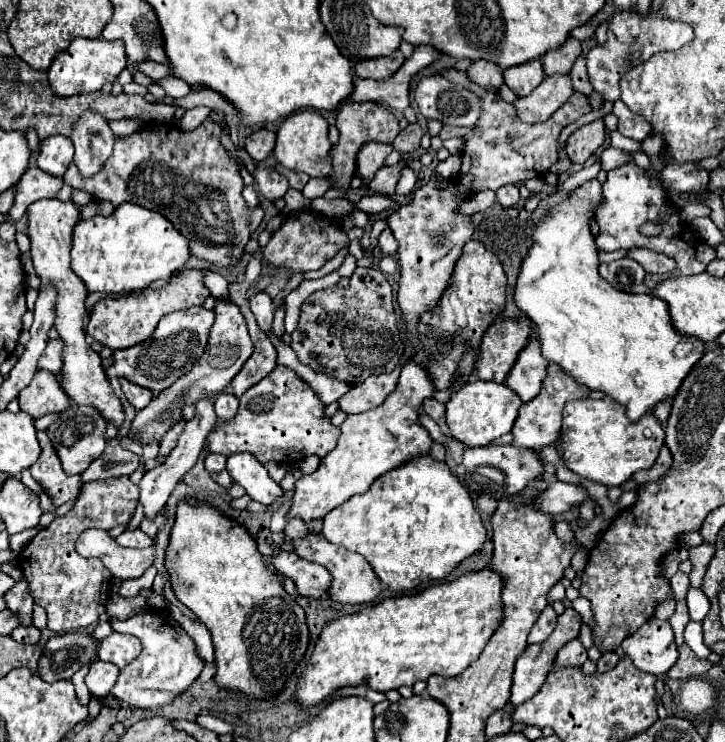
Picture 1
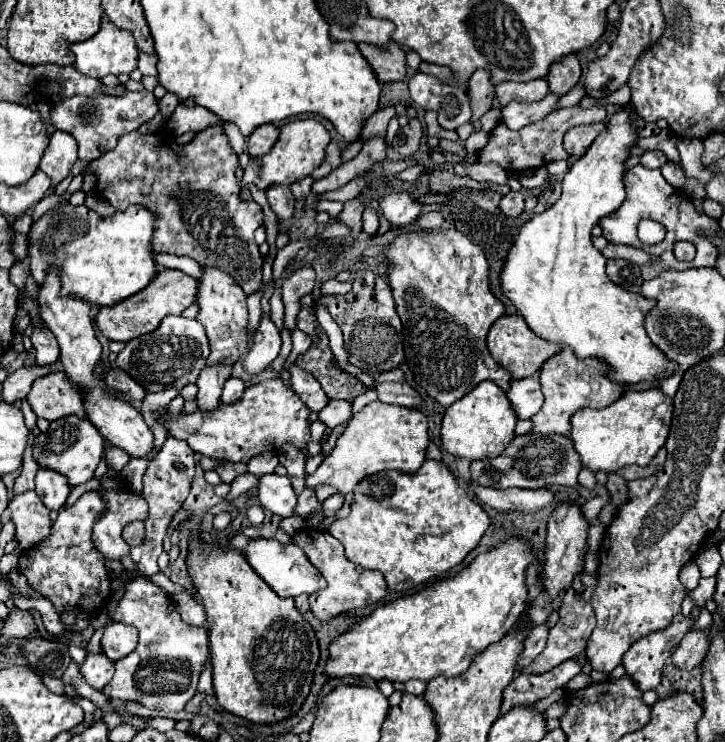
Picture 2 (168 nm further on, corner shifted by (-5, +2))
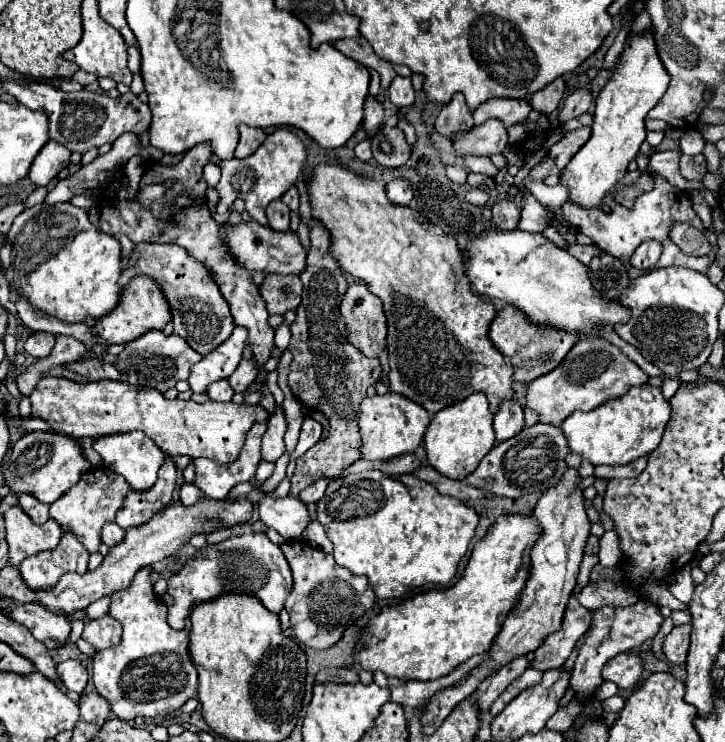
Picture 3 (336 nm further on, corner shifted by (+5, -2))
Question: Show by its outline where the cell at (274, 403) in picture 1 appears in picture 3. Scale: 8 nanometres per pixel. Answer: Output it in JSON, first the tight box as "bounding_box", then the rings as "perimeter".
{"bounding_box":[29,377,267,463],"perimeter":[[[45,377],[29,395],[33,415],[41,415],[55,431],[69,437],[105,437],[129,431],[143,431],[157,447],[169,455],[211,455],[207,459],[217,463],[231,463],[237,459],[245,435],[253,423],[265,423],[267,415],[259,405],[245,407],[237,403],[195,403],[181,399],[165,399],[161,391],[149,387],[133,387],[127,381],[95,381],[73,383],[63,377]]]}

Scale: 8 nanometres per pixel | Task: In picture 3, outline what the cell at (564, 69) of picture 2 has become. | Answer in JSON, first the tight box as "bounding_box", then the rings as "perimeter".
{"bounding_box":[529,77,565,115],"perimeter":[[[559,77],[559,79],[553,81],[551,85],[547,85],[545,89],[537,91],[537,93],[529,99],[529,105],[533,107],[533,111],[539,111],[539,113],[543,113],[543,115],[551,115],[553,111],[559,109],[563,95],[565,95],[565,81]]]}

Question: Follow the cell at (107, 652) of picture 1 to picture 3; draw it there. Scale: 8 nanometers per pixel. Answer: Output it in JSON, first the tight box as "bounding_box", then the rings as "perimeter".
{"bounding_box":[81,615,121,651],"perimeter":[[[109,615],[91,619],[89,623],[85,623],[81,637],[89,641],[93,647],[99,647],[99,651],[115,647],[121,641],[121,623]]]}

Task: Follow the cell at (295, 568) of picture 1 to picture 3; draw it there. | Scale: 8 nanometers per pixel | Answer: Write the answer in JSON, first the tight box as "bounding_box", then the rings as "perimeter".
{"bounding_box":[167,533,293,629],"perimeter":[[[245,533],[233,535],[217,545],[207,545],[199,553],[195,553],[177,573],[167,579],[167,593],[173,603],[169,605],[167,623],[173,629],[185,629],[187,617],[191,609],[199,603],[207,603],[217,599],[217,595],[239,593],[253,595],[261,599],[265,609],[271,613],[279,613],[285,603],[285,595],[289,595],[289,587],[293,583],[289,565],[285,555],[279,551],[279,545],[271,543],[265,533]]]}

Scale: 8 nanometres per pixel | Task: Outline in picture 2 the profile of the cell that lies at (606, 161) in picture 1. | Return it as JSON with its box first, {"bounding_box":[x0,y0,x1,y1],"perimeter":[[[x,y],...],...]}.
{"bounding_box":[639,151,667,169],"perimeter":[[[645,151],[641,157],[639,157],[639,163],[647,169],[659,169],[667,163],[667,157],[661,153],[661,151]]]}

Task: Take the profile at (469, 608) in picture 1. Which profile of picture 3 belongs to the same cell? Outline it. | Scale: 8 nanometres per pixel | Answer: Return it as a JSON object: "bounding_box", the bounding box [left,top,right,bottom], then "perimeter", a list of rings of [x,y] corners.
{"bounding_box":[355,513,541,681],"perimeter":[[[511,513],[497,517],[495,523],[489,527],[487,535],[473,545],[465,573],[453,587],[419,593],[411,599],[405,599],[403,603],[385,607],[379,615],[371,619],[371,627],[367,627],[363,631],[363,637],[359,639],[359,653],[355,655],[355,661],[361,665],[361,669],[383,671],[387,677],[425,681],[449,675],[457,665],[465,663],[473,655],[487,653],[505,617],[521,599],[521,591],[531,573],[529,553],[539,537],[541,537],[541,527],[537,525],[537,519],[533,519],[531,515]]]}

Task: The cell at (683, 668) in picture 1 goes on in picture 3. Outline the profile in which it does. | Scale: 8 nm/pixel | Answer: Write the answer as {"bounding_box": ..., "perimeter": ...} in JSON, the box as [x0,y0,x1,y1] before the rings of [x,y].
{"bounding_box":[663,625,691,665],"perimeter":[[[681,625],[681,627],[673,627],[673,631],[665,637],[663,641],[663,653],[667,655],[673,655],[673,665],[683,665],[685,659],[687,659],[687,649],[689,649],[689,633],[691,633],[691,625]]]}

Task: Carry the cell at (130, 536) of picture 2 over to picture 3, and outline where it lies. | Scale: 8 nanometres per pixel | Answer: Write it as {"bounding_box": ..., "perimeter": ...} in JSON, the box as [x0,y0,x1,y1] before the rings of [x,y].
{"bounding_box":[101,523,125,547],"perimeter":[[[107,523],[103,529],[101,529],[101,541],[109,547],[121,543],[121,539],[125,537],[125,531],[121,527],[117,527],[117,523]]]}

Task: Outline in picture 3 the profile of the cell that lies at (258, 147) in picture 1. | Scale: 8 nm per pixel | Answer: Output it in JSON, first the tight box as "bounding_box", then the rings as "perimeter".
{"bounding_box":[235,125,265,159],"perimeter":[[[239,125],[239,145],[235,149],[235,157],[237,159],[245,159],[249,157],[253,151],[257,151],[257,147],[265,141],[265,131],[263,129],[253,129],[249,125]]]}

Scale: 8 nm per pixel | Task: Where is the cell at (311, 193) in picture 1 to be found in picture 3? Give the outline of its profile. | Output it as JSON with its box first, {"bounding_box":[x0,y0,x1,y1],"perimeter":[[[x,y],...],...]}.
{"bounding_box":[363,95,385,135],"perimeter":[[[367,95],[367,99],[365,99],[365,121],[363,121],[363,125],[369,131],[369,135],[373,135],[373,133],[379,131],[379,127],[383,125],[383,119],[385,119],[383,105],[377,101],[377,97]]]}

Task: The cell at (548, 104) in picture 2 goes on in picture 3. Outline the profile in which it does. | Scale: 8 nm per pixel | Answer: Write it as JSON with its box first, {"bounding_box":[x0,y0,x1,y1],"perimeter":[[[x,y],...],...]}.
{"bounding_box":[453,119,507,157],"perimeter":[[[497,119],[485,121],[485,125],[475,125],[463,137],[453,141],[457,157],[491,157],[503,153],[507,145],[507,127],[501,127]]]}

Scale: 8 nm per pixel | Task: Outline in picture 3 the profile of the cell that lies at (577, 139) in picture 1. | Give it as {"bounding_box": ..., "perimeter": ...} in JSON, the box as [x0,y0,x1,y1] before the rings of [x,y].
{"bounding_box":[549,127,591,169],"perimeter":[[[581,127],[577,131],[571,131],[557,145],[551,147],[549,157],[553,159],[553,163],[559,169],[565,169],[565,165],[571,161],[571,157],[589,141],[589,137],[591,137],[591,127]]]}

